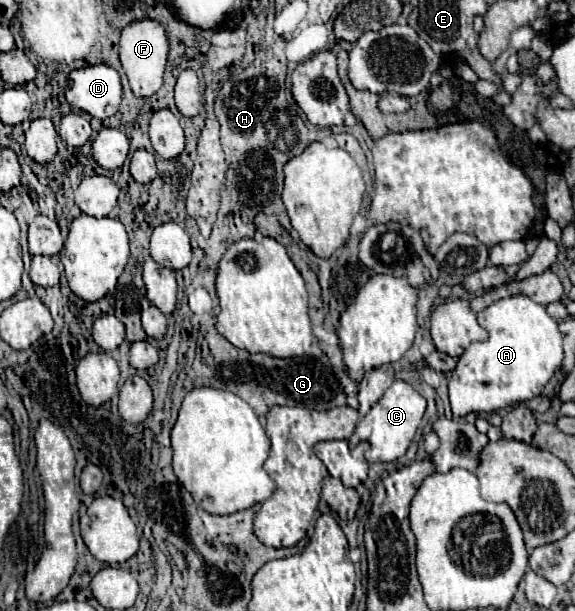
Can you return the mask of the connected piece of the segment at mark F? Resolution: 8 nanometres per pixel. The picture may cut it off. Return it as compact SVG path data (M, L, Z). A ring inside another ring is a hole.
M138 20L132 22L130 26L126 26L122 30L120 36L120 62L122 68L128 74L132 92L136 96L152 96L160 86L162 86L162 74L166 68L166 58L168 58L168 38L166 32L160 24L156 24L154 20Z

